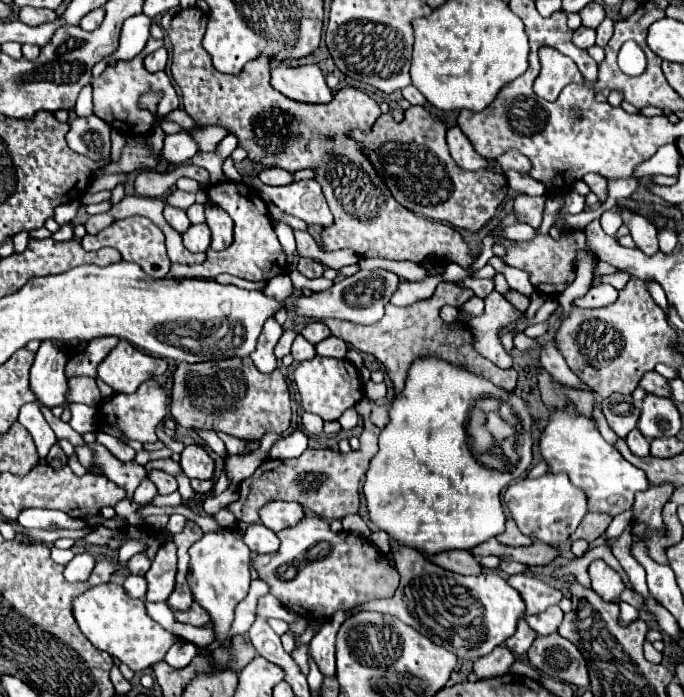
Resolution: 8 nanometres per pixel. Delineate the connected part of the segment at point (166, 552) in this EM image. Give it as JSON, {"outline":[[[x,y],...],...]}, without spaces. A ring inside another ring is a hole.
{"outline":[[[167,543],[157,551],[153,565],[145,575],[149,583],[145,599],[167,601],[175,589],[175,575],[177,575],[177,547],[175,543]]]}

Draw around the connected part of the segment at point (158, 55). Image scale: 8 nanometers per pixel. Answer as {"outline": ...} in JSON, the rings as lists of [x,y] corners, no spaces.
{"outline":[[[161,47],[161,49],[157,49],[155,53],[151,53],[151,55],[145,57],[145,67],[147,67],[151,73],[163,71],[165,65],[167,65],[167,49],[165,49],[165,47]]]}

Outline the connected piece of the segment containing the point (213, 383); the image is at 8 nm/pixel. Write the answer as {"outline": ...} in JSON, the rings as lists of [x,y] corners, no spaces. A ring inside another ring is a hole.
{"outline":[[[251,357],[205,363],[179,363],[171,395],[171,413],[187,429],[213,429],[245,441],[259,441],[265,433],[285,433],[291,423],[291,403],[279,369],[261,373]]]}

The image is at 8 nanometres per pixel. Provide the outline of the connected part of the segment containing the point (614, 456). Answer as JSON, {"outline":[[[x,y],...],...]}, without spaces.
{"outline":[[[571,405],[551,413],[549,425],[541,435],[541,455],[549,463],[551,473],[567,473],[571,483],[585,491],[589,511],[595,513],[615,517],[633,507],[633,495],[637,491],[645,491],[649,487],[645,473],[625,461],[621,453],[601,437],[595,423],[577,415]]]}

